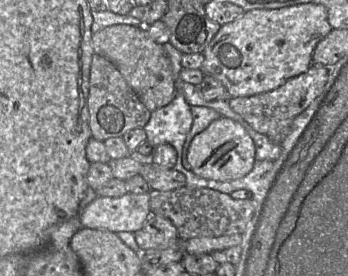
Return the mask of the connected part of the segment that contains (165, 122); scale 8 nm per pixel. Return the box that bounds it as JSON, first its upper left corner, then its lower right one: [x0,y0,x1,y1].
[144,42,193,175]

